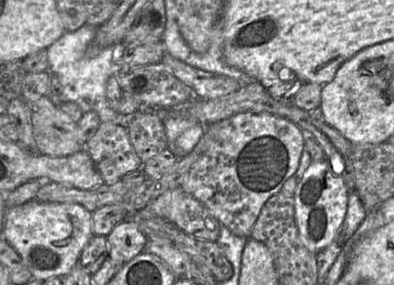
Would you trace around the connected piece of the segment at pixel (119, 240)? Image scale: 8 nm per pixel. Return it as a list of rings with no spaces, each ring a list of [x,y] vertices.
[[[128,217],[118,223],[106,237],[108,257],[122,264],[146,249],[147,237]]]

